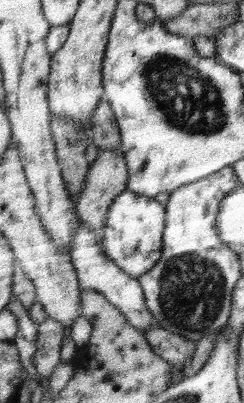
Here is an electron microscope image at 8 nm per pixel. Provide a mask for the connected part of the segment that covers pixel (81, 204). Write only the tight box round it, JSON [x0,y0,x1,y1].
[75,150,130,247]

